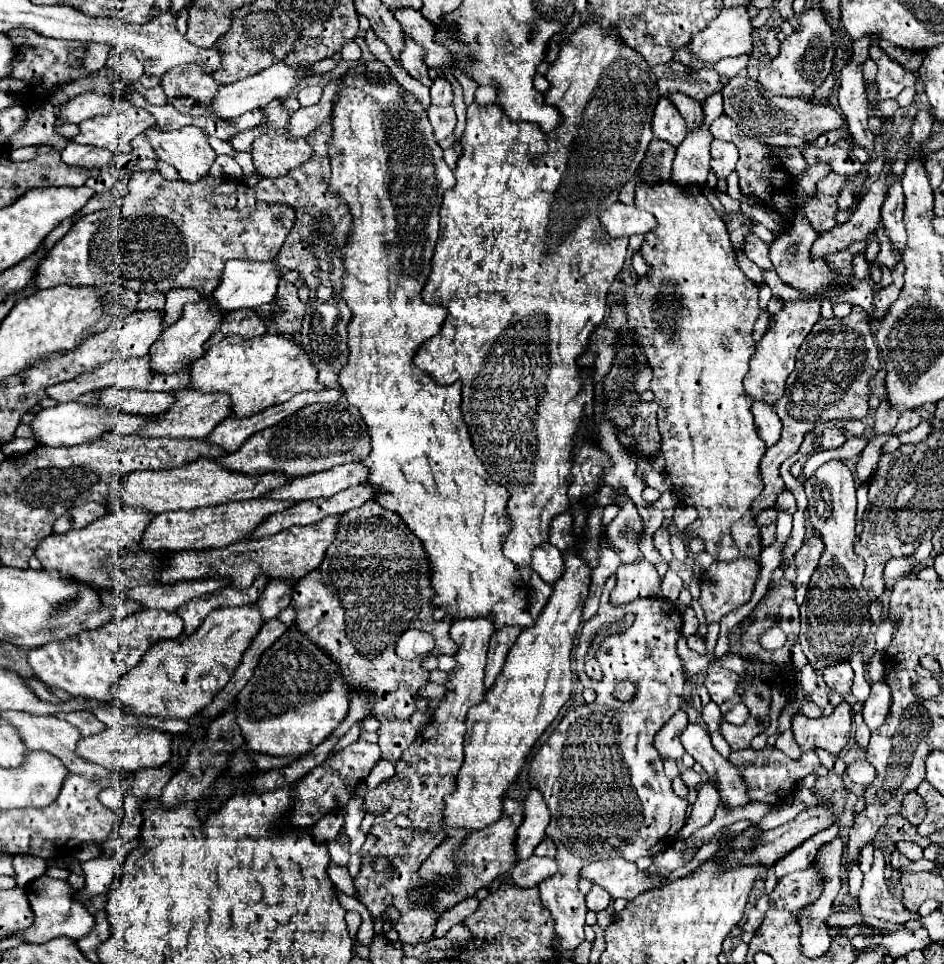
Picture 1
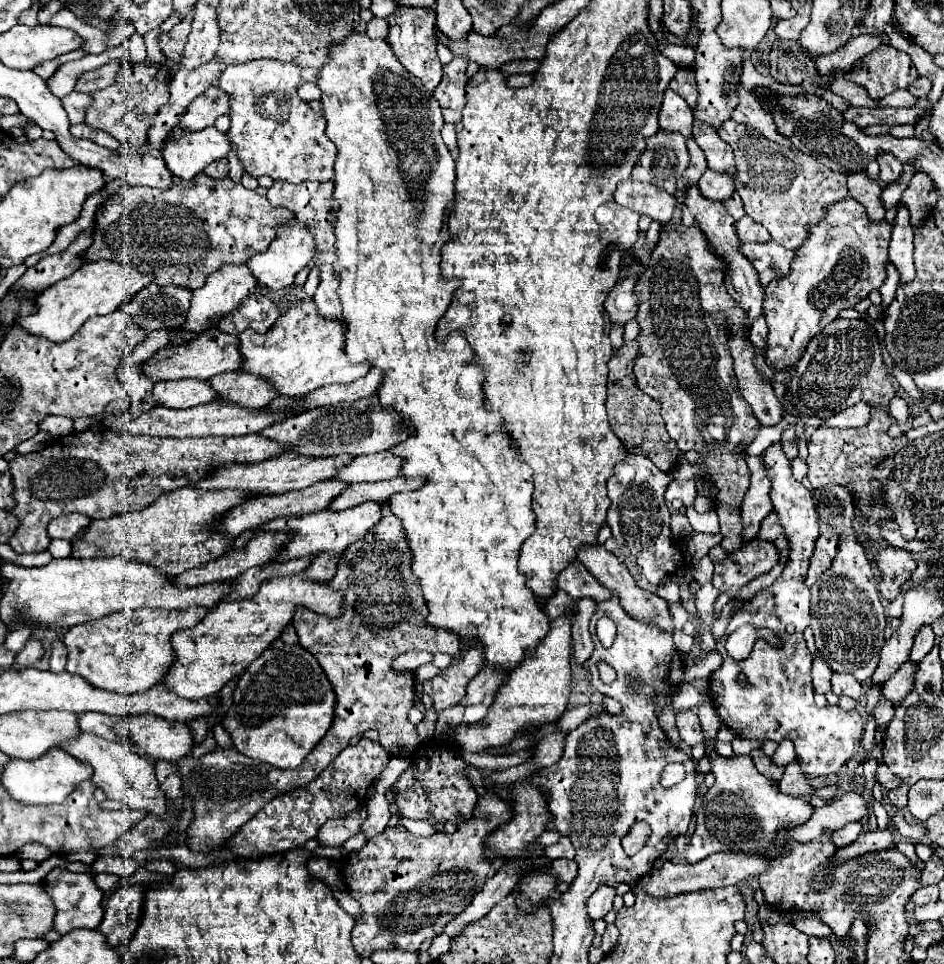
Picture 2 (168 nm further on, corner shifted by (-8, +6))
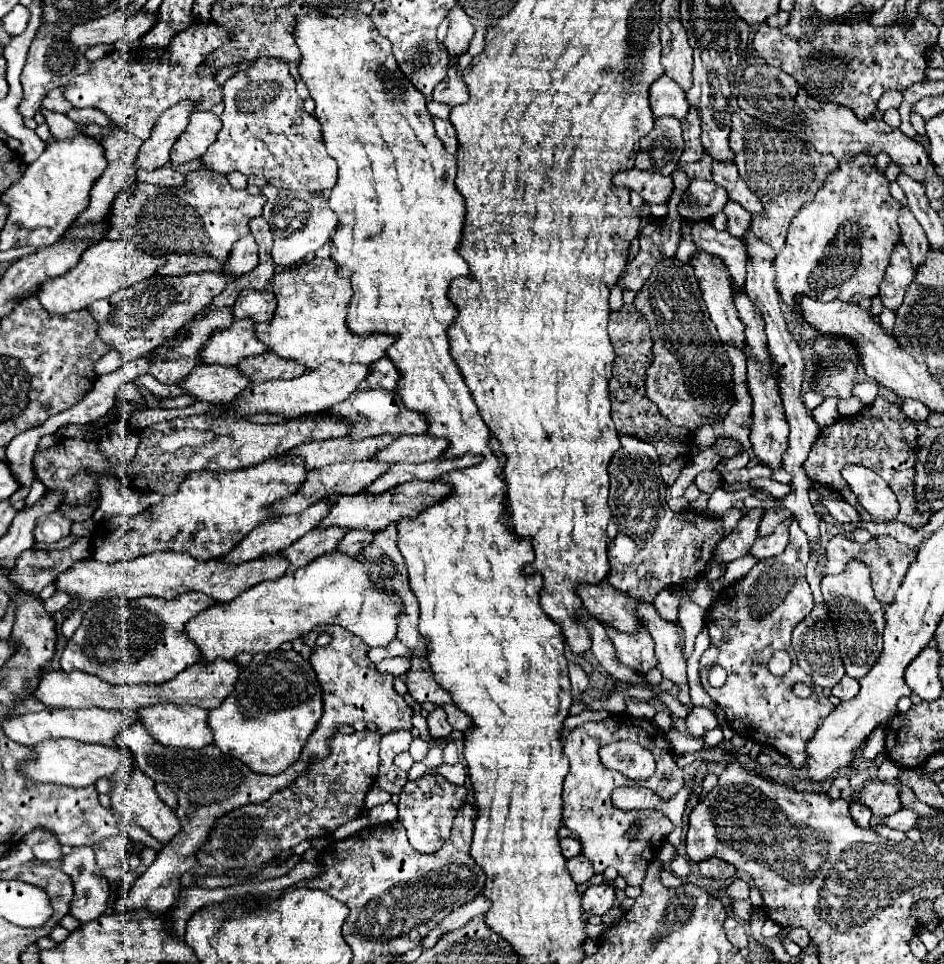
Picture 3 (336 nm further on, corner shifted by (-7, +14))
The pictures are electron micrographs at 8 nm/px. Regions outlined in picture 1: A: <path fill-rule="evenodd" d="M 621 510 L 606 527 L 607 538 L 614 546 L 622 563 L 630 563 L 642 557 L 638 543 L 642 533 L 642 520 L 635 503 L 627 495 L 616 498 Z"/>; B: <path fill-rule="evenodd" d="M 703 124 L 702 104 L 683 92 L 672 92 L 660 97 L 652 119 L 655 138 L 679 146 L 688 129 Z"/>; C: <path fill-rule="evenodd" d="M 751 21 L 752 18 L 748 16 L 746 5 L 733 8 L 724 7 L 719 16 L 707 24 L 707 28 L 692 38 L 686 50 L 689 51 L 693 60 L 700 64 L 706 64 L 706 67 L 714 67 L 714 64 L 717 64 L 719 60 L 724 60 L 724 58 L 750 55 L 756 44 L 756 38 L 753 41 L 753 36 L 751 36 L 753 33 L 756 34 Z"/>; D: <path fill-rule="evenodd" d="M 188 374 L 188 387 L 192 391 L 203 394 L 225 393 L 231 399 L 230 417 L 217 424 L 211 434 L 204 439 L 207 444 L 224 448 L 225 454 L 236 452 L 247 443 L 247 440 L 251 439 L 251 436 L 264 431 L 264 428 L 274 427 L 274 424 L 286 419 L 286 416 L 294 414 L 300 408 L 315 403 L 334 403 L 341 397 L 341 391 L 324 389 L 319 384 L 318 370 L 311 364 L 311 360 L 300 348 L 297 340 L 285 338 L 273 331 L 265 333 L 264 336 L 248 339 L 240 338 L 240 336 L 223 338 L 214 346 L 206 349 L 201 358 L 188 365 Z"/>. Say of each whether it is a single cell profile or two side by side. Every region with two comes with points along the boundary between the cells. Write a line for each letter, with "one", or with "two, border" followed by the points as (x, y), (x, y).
A: one
B: two, border (666, 97), (674, 105), (688, 128)
C: one
D: two, border (324, 389), (300, 391), (293, 397), (262, 409), (253, 415), (230, 417)

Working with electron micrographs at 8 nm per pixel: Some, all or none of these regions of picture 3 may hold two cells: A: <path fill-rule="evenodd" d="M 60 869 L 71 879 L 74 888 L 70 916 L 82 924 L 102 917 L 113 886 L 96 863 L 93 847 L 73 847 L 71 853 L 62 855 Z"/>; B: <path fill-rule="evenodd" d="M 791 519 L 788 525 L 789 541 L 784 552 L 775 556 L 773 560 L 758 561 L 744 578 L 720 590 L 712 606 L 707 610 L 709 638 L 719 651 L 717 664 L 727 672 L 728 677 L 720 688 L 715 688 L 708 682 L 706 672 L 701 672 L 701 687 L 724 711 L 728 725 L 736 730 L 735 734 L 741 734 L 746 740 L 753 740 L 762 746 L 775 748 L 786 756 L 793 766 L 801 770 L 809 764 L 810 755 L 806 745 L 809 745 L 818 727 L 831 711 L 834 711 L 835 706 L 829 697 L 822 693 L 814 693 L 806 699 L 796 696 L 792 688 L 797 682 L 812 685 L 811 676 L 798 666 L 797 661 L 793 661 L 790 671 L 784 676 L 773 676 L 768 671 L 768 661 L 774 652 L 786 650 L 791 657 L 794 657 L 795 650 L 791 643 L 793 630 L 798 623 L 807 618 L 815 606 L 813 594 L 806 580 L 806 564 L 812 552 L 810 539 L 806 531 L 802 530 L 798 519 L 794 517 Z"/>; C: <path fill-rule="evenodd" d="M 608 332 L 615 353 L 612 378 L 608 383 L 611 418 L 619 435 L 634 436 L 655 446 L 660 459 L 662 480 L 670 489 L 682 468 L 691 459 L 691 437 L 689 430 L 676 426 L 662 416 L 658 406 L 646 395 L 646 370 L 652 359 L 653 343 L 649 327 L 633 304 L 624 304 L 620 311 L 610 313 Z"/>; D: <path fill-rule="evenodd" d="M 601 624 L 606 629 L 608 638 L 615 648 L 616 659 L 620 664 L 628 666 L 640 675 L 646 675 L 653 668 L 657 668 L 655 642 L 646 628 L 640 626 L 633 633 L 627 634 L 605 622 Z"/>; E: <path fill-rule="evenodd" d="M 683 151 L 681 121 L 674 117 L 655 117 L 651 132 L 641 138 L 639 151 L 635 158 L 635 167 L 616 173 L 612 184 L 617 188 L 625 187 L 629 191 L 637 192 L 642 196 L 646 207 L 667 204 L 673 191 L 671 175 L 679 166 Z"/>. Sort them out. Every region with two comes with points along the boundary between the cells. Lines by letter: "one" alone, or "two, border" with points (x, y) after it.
A: one
B: one
C: one
D: one
E: two, border (635, 167), (650, 169), (670, 177)

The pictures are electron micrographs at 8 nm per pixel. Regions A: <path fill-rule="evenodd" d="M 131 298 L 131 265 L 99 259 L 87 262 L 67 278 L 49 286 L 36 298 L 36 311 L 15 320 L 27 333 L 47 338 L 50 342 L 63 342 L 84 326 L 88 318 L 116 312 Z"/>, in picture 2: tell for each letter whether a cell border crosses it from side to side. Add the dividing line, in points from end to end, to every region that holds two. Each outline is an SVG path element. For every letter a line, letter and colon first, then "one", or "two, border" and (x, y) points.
A: one

